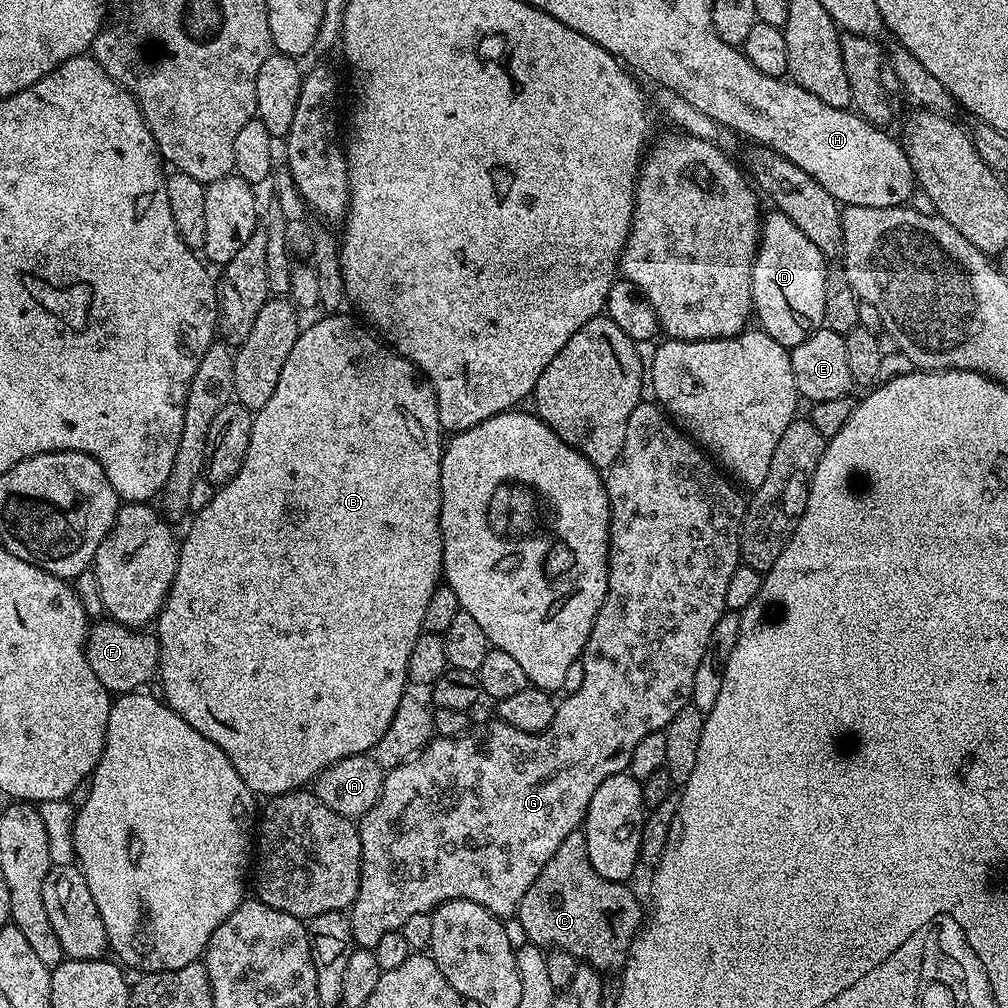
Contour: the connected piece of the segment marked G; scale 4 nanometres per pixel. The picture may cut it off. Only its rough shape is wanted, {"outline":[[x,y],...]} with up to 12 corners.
{"outline":[[652,402],[578,690],[389,768],[348,921],[515,917],[692,698],[745,497]]}

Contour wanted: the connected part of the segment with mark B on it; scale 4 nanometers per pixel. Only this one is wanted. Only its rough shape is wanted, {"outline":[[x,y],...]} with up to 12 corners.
{"outline":[[301,331],[154,621],[260,798],[371,753],[441,587],[436,391]]}

